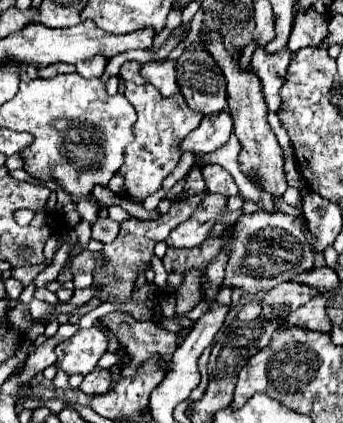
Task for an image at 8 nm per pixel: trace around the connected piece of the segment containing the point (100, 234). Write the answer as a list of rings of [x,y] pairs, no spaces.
[[[112,218],[96,220],[96,222],[92,224],[92,238],[108,244],[108,242],[112,242],[112,240],[118,236],[118,230],[120,230],[120,224],[114,222]]]

